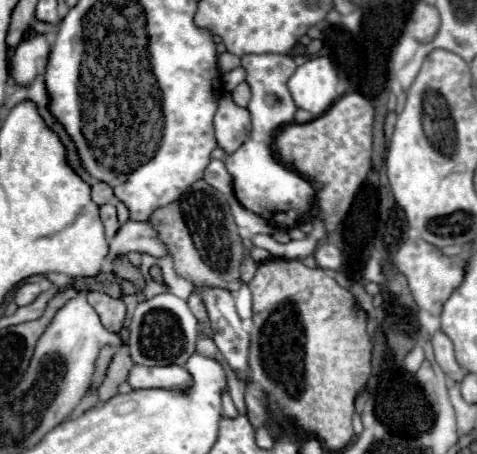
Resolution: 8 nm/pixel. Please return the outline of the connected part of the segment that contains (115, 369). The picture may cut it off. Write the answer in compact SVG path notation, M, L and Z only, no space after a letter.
M120 347L116 351L116 355L112 357L112 361L108 365L108 371L106 371L106 377L104 377L104 381L102 381L100 389L98 389L100 391L100 403L104 403L106 399L110 399L110 397L116 395L118 385L126 381L128 371L130 371L132 365L134 363L130 361L130 355L128 355L126 347Z

